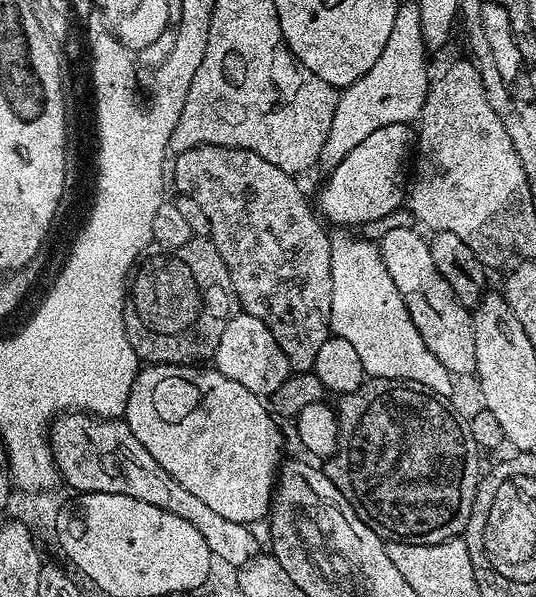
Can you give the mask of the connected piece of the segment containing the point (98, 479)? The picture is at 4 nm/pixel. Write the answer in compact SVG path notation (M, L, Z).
M84 411L62 413L51 422L48 438L54 466L58 468L61 482L66 482L74 493L120 493L124 497L136 497L136 501L148 501L148 505L156 505L156 509L164 509L164 513L172 513L183 521L188 521L188 525L193 525L200 532L200 537L204 537L211 554L227 560L236 568L246 566L260 554L258 539L250 532L253 530L247 524L228 521L228 517L215 513L210 506L204 505L204 501L199 501L192 493L188 493L188 489L184 489L180 481L164 473L164 469L156 465L152 453L148 453L148 449L144 449L144 445L136 441L132 429L122 419L100 419Z

